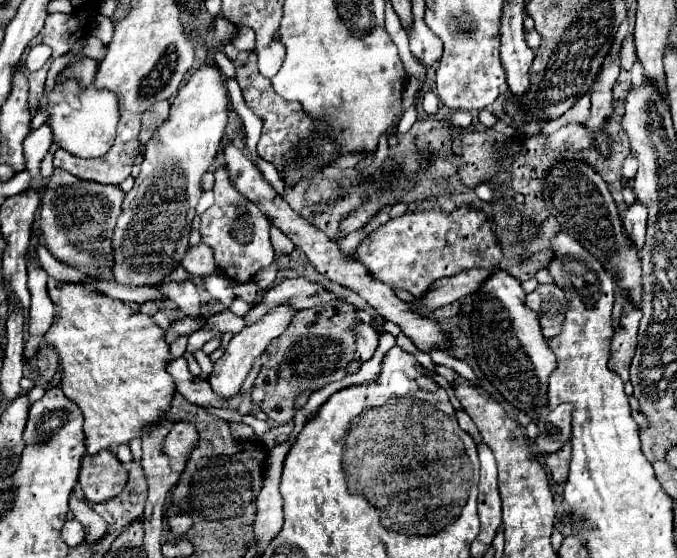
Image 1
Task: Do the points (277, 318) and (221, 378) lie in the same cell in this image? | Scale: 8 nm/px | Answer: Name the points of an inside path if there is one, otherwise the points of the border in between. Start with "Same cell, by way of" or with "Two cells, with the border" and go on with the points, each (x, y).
Same cell, by way of (225, 374)

